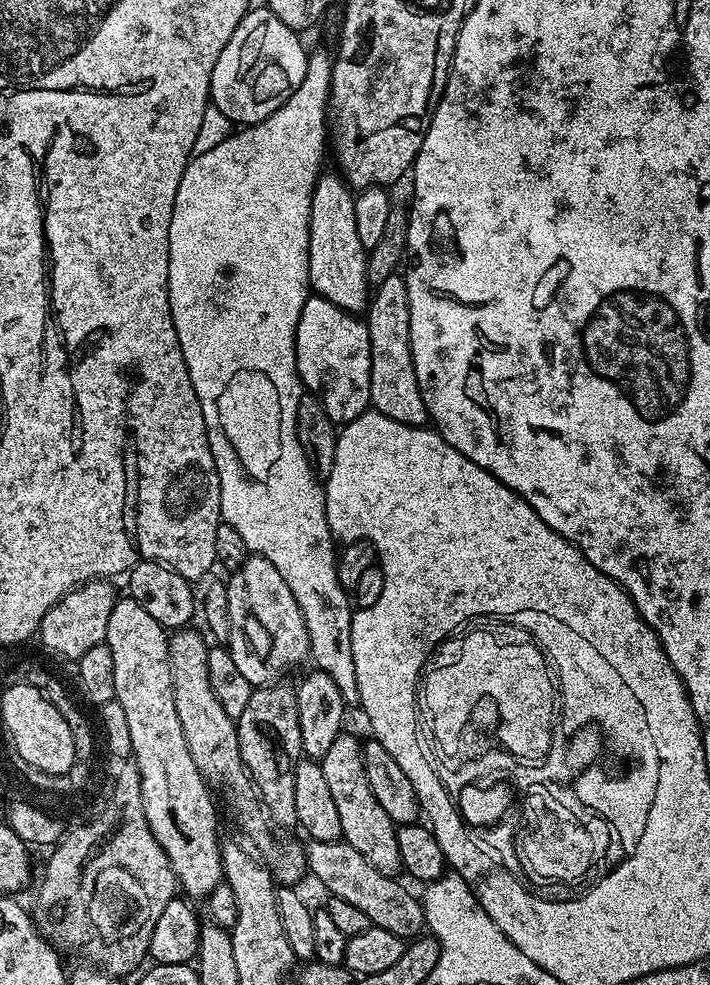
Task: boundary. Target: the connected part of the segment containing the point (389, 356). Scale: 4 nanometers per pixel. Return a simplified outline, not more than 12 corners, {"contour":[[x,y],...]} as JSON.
{"contour":[[396,273],[364,314],[371,407],[423,427],[410,346],[409,292]]}

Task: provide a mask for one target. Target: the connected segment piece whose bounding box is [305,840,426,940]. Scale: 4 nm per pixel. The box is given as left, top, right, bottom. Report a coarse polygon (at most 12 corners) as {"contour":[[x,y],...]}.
{"contour":[[343,840],[309,841],[311,875],[403,940],[423,903]]}

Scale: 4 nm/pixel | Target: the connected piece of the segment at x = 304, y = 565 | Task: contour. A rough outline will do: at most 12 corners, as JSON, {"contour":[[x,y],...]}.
{"contour":[[333,57],[189,159],[174,330],[220,515],[359,701],[296,433]]}

